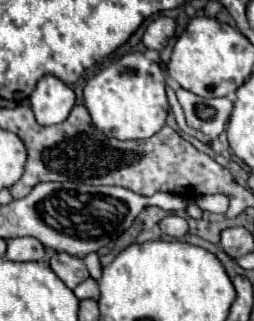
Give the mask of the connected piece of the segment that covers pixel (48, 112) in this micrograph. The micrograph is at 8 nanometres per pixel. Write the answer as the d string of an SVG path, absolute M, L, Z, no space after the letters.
M43 77L29 97L31 109L39 125L57 125L69 117L75 105L75 93L57 77Z

